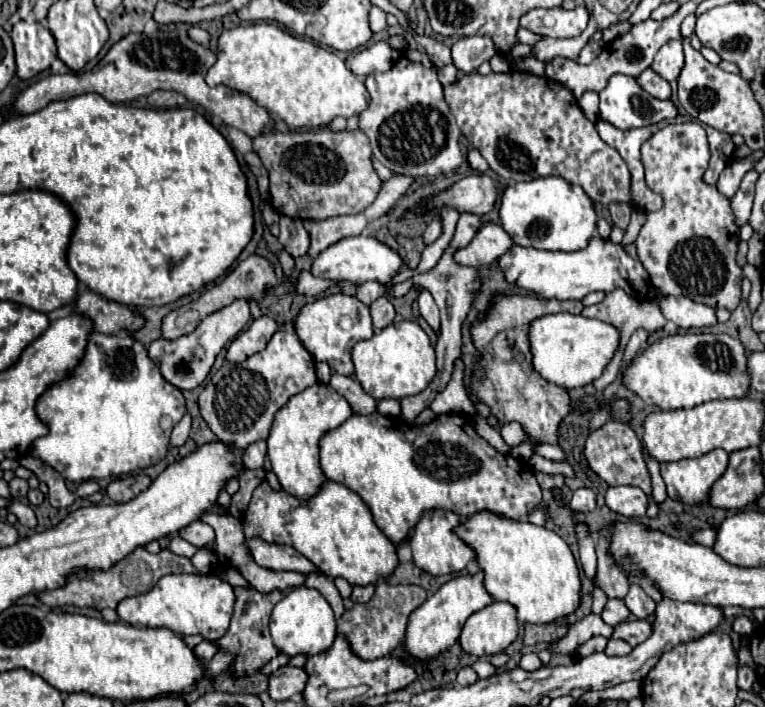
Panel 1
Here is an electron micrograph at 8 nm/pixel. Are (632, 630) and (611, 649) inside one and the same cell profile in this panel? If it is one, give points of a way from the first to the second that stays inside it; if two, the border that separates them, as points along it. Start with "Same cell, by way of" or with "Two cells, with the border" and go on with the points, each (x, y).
Two cells, with the border (611, 638), (622, 639), (622, 641), (625, 641), (626, 643), (628, 643), (628, 645), (631, 645), (633, 648)

